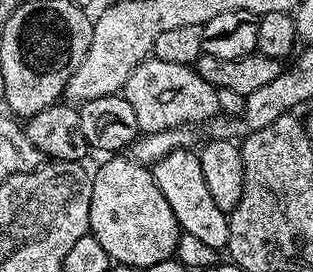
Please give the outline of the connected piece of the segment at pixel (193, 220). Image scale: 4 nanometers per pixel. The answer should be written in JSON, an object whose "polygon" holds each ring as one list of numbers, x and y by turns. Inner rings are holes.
{"polygon":[[192,148,175,150,170,152,170,156,162,156,162,160,155,162,150,169,162,196,166,196,166,204,170,204,170,212,174,212,181,231,201,239,203,243,219,252,223,251,230,236,228,214,222,208,218,208,218,204,214,204,209,190,206,189,199,153]]}

